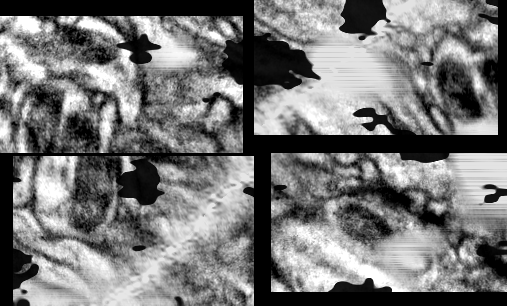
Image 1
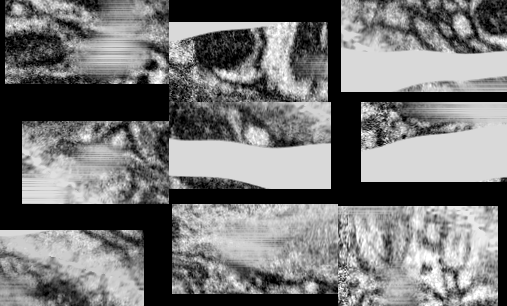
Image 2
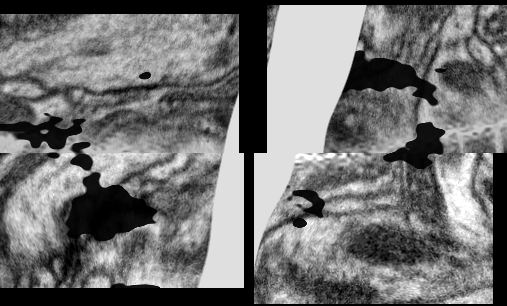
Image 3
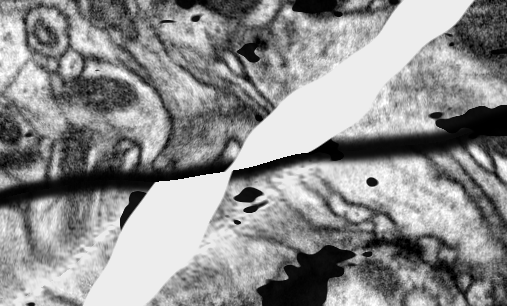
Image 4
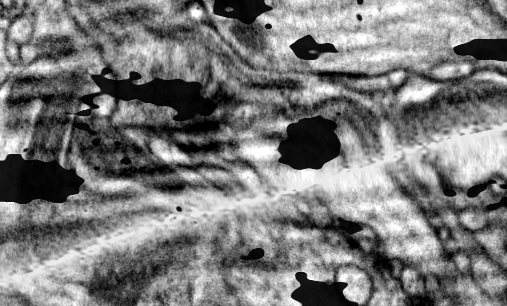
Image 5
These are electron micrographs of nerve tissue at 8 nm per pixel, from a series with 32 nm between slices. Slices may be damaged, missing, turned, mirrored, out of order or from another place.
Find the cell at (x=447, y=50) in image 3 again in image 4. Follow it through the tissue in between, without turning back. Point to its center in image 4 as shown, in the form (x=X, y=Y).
(x=112, y=92)

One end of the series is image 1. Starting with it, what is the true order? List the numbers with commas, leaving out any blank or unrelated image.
1, 4, 3, 5, 2

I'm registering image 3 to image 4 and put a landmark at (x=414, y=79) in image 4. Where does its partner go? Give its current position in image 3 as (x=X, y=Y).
(x=148, y=24)

